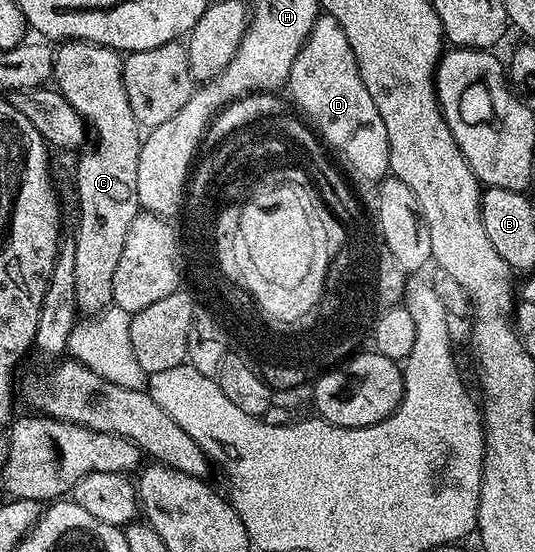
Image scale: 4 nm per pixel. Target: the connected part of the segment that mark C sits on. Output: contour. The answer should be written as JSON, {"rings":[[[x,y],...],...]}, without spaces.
{"rings":[[[63,42],[56,47],[53,55],[52,85],[65,97],[67,104],[75,108],[92,137],[93,134],[97,137],[97,143],[93,147],[90,145],[77,162],[77,234],[72,235],[75,244],[75,300],[78,311],[85,316],[94,315],[113,305],[115,267],[119,264],[119,255],[123,253],[123,243],[127,241],[131,220],[142,213],[139,200],[139,152],[143,134],[127,100],[121,75],[122,65],[123,58],[118,51],[94,42]]]}

